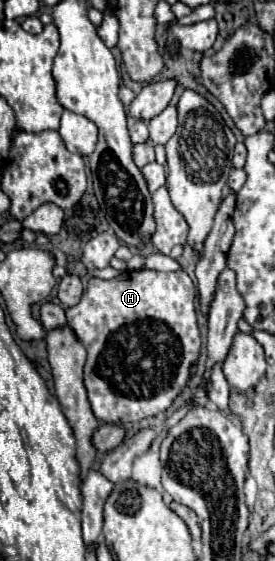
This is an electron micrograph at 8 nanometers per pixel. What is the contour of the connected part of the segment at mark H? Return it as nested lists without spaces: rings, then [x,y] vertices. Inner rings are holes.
[[[129,271],[127,275],[103,281],[89,279],[87,293],[75,307],[67,309],[67,323],[77,339],[87,349],[85,363],[85,387],[93,413],[105,423],[141,421],[145,417],[167,411],[173,399],[183,391],[189,381],[189,367],[199,361],[201,337],[195,311],[195,285],[185,271],[161,273],[161,271]],[[137,323],[157,323],[161,327],[131,327]]]

